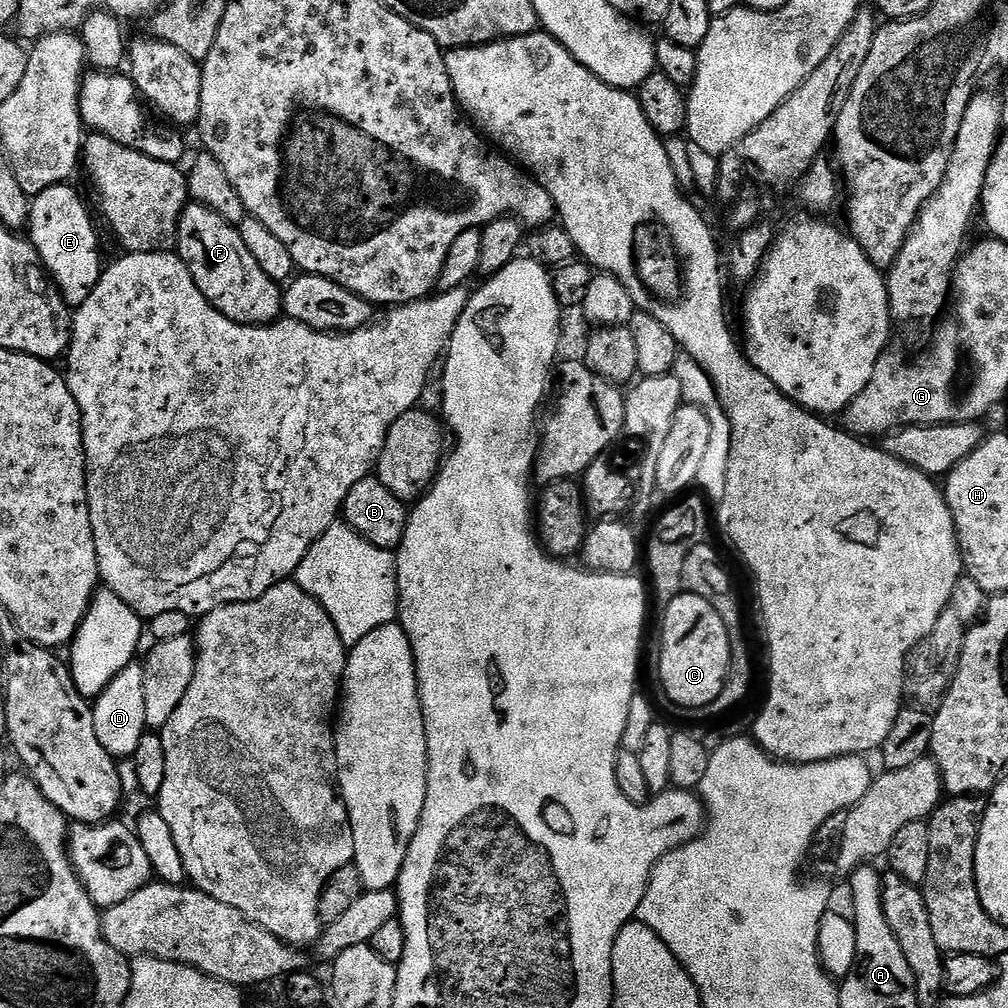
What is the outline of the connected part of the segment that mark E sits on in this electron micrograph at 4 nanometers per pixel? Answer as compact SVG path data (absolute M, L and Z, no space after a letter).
M68 182L55 184L31 197L32 209L26 236L32 241L34 250L41 262L44 263L44 270L48 273L56 291L60 293L60 297L63 298L69 309L75 310L80 308L82 302L86 302L88 297L90 280L84 277L84 272L90 271L92 263L96 260L96 251L100 248L100 236L96 233L96 224L92 221L92 216L88 213L83 198L71 188L72 186Z

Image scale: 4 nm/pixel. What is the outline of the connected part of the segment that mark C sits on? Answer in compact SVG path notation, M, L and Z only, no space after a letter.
M681 591L679 596L667 601L664 625L660 628L660 684L664 692L680 708L700 708L706 710L722 694L730 666L730 638L726 634L726 622L718 618L718 610L698 598L698 594Z

